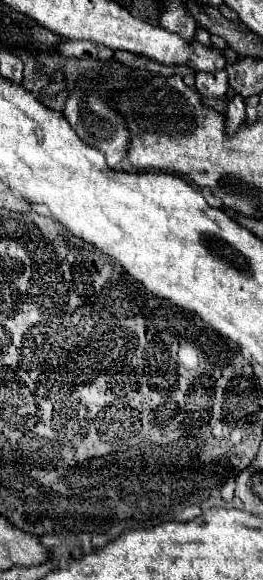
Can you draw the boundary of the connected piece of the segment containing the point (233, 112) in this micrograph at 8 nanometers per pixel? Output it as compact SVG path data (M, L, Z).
M235 95L227 101L227 131L235 133L243 119L245 119L245 99L241 95Z

